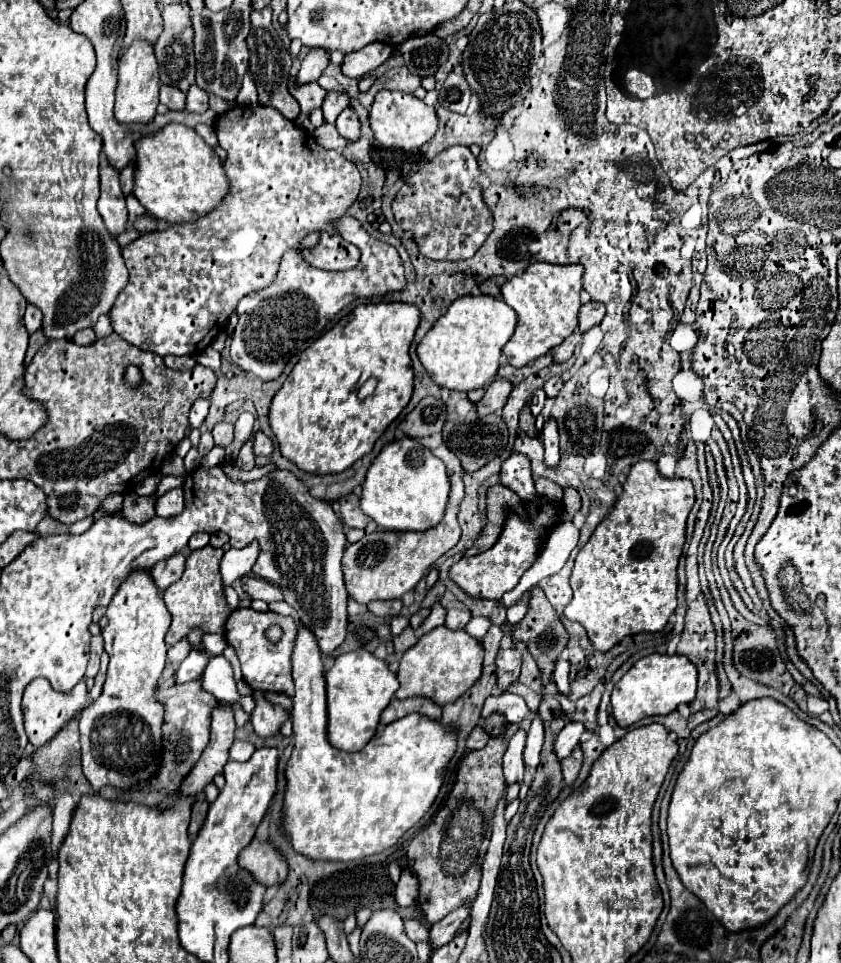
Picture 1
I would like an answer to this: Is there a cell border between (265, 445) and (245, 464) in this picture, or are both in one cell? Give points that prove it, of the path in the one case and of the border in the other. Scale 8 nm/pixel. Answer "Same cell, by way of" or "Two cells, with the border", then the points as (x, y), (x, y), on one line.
Two cells, with the border (255, 435), (253, 449), (256, 456)

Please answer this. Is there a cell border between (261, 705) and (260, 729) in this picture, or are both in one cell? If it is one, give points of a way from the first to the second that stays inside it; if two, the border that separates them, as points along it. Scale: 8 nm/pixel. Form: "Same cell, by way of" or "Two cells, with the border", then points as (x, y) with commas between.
Same cell, by way of (257, 724)

